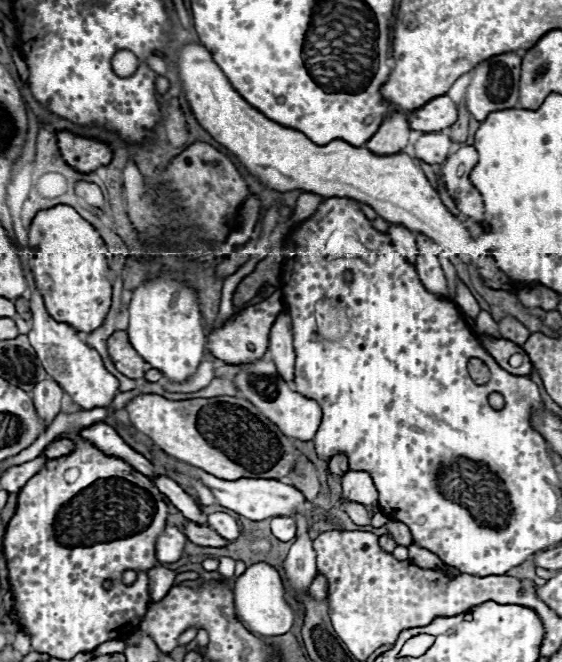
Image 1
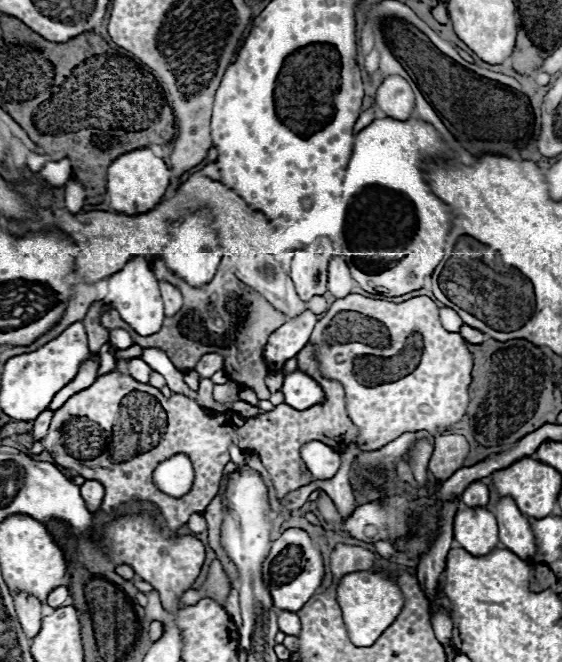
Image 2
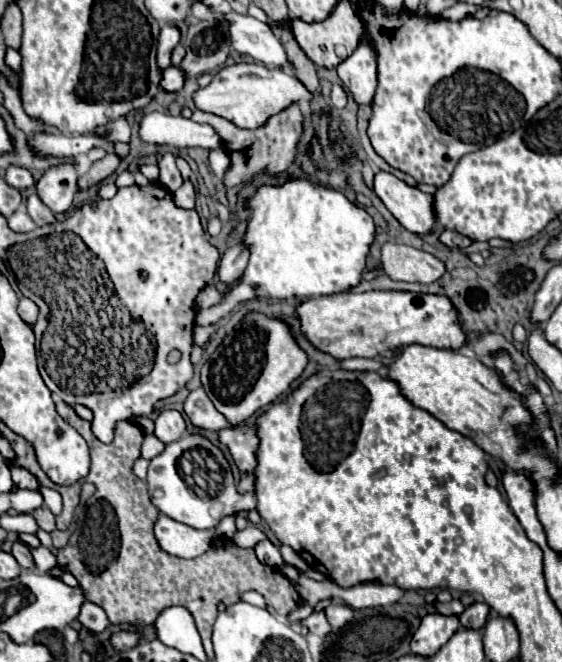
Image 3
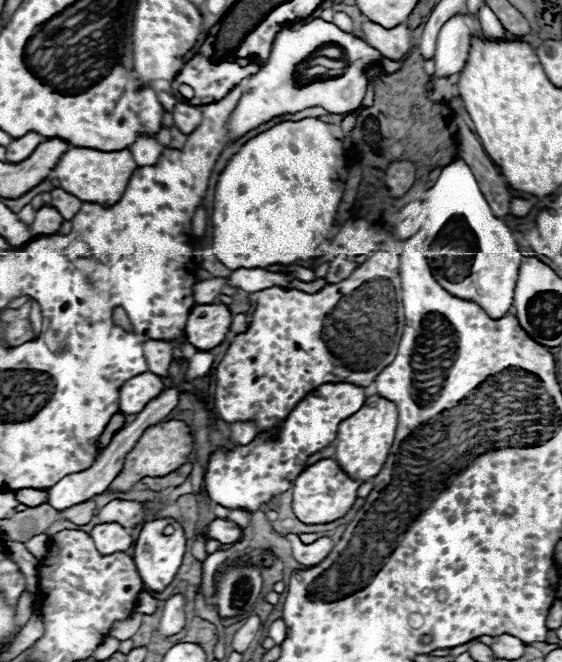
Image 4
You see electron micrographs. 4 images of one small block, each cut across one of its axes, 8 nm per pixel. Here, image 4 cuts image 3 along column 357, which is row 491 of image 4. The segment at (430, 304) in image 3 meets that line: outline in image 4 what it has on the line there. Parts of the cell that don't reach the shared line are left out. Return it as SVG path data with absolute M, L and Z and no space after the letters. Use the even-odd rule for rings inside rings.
M324 458L318 460L316 464L304 468L296 482L294 482L294 498L292 498L292 510L298 516L298 520L306 522L306 524L322 524L322 522L332 522L340 516L344 516L352 504L356 502L356 490L362 482L360 480L352 480L334 458Z

